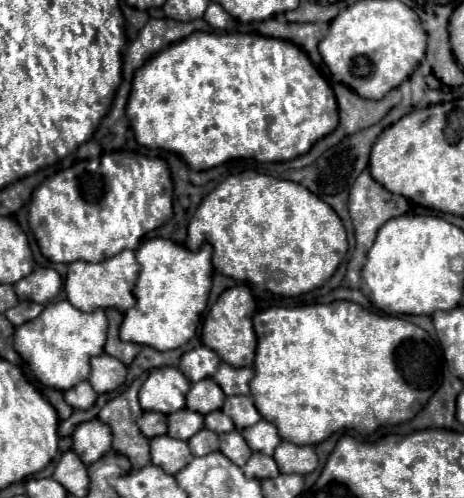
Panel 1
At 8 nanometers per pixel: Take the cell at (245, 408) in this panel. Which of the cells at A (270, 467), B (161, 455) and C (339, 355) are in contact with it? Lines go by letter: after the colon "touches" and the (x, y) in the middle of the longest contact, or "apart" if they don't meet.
A: apart
B: apart
C: touches (255, 406)

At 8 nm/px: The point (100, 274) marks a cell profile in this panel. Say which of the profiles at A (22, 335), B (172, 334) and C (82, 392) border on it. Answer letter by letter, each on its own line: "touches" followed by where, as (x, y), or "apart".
A: touches (79, 308)
B: touches (135, 283)
C: apart

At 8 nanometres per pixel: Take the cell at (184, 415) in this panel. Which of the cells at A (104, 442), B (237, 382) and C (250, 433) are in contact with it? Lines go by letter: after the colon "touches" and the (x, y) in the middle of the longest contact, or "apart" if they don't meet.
A: apart
B: apart
C: apart

